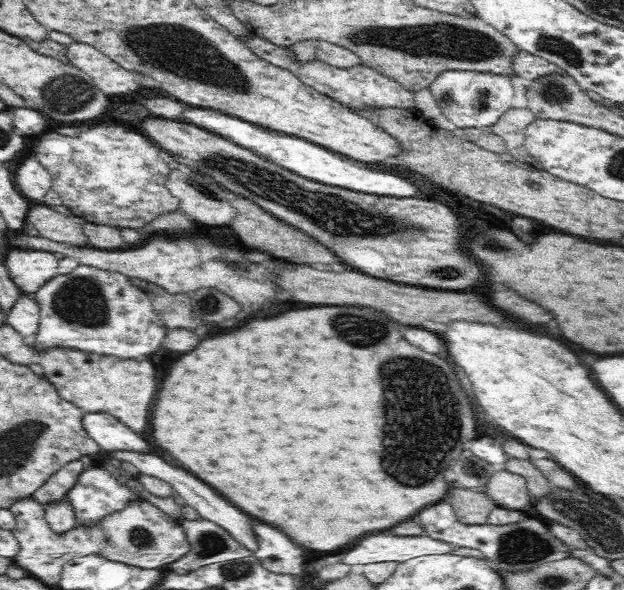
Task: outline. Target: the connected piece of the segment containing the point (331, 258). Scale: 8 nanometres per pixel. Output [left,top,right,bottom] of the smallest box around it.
[229,197,341,267]

